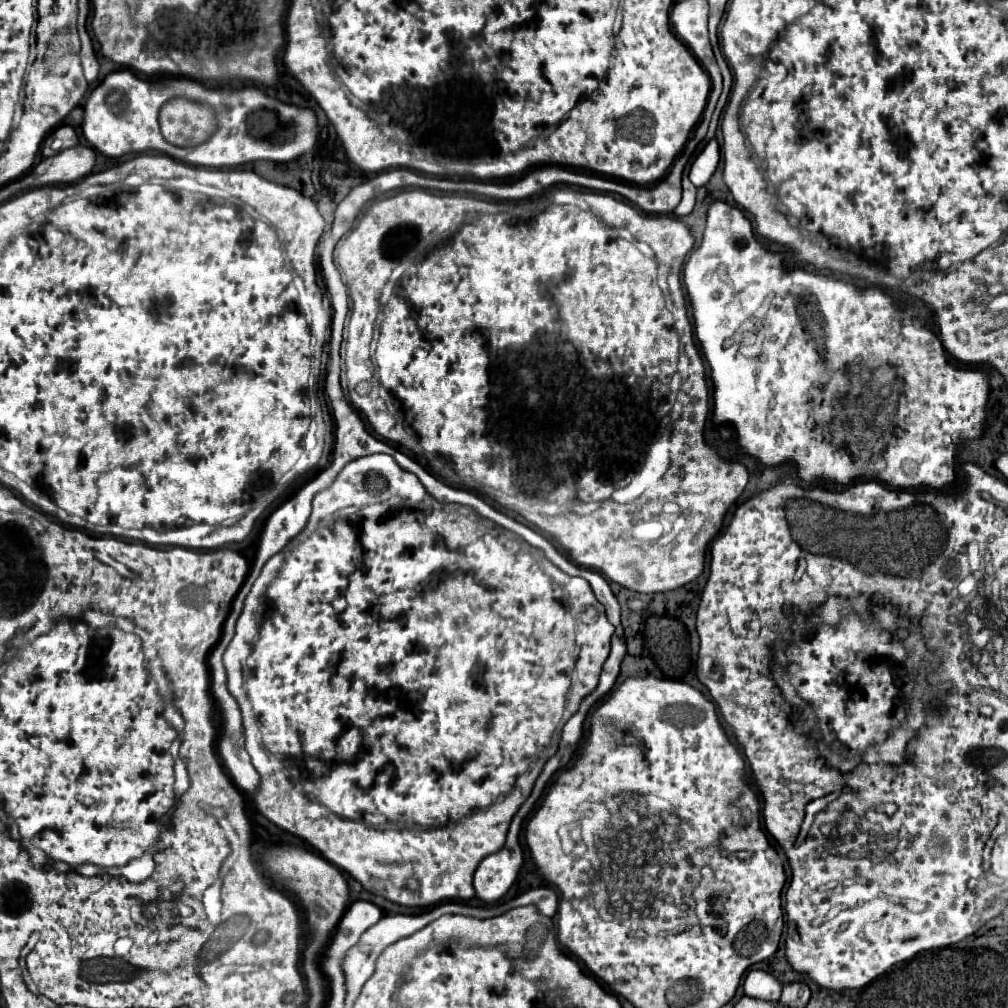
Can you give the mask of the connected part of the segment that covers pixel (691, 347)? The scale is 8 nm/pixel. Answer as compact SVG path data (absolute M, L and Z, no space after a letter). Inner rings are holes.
M562 185L554 187L552 192L543 199L534 200L533 196L521 200L520 202L522 212L520 212L520 216L516 216L516 214L512 214L512 212L504 212L504 210L508 210L508 208L506 208L506 204L502 204L502 202L500 202L500 206L498 206L496 202L486 202L486 200L476 200L476 198L465 196L465 192L440 192L440 190L426 190L426 188L400 188L400 190L392 190L392 195L390 197L388 192L388 194L378 196L378 198L374 198L374 200L370 200L370 202L364 204L364 208L358 212L358 216L356 216L356 220L354 220L350 232L346 232L346 234L338 240L338 244L334 246L334 254L332 254L332 256L334 256L334 264L336 264L336 268L340 270L342 282L344 282L344 286L346 286L348 304L350 304L350 310L344 324L342 341L346 378L348 378L348 400L352 402L352 406L354 406L357 411L364 412L364 416L368 418L368 421L365 417L362 419L370 434L373 435L374 428L376 434L380 434L382 438L396 442L396 444L398 444L398 450L403 451L405 447L405 454L410 457L414 457L414 454L415 458L416 455L422 457L422 450L425 450L430 459L429 463L426 463L426 467L437 478L443 481L444 475L446 484L474 491L487 503L496 508L496 510L500 510L500 512L504 512L504 514L516 518L518 522L522 522L522 524L530 526L532 530L540 532L542 536L546 536L564 556L568 556L574 563L586 568L592 568L592 570L604 574L606 578L610 578L612 582L616 582L616 584L620 584L620 586L624 586L624 588L630 588L630 590L634 590L634 592L654 594L654 592L676 590L676 588L680 588L680 586L684 586L684 584L696 580L696 578L702 574L702 570L704 570L704 560L706 560L706 548L708 548L710 540L714 540L714 538L720 534L726 512L728 512L730 506L736 502L736 498L742 494L742 490L744 490L744 486L746 486L746 482L748 482L748 472L746 472L746 468L744 468L742 464L734 464L734 462L722 460L722 458L716 454L716 450L714 450L712 446L708 446L706 440L704 440L704 428L706 428L706 418L708 418L708 384L706 384L706 368L704 368L704 360L702 360L702 356L698 354L698 348L696 348L696 344L694 344L694 340L692 340L692 328L690 328L690 322L688 322L688 316L686 316L687 301L685 300L685 292L682 289L680 281L682 262L684 262L686 254L692 250L694 238L692 238L692 234L688 232L688 228L686 228L682 222L672 220L672 218L668 218L668 216L648 216L648 214L640 214L633 205L618 200L606 193L582 191L581 189L571 186ZM440 206L452 206L452 212L440 212ZM412 240L414 242L410 246L406 246L406 254L404 254L404 250L402 250L400 246L402 246L402 244L408 244L408 241ZM390 244L398 244L396 250L392 250L392 256L396 256L395 259L400 262L392 262L393 271L382 272L382 264L390 264ZM393 402L400 402L402 417L399 418L398 422L394 420L393 414L389 412L389 407L391 408L393 406ZM646 450L648 450L648 453L645 462L640 466L640 456L642 456L642 452L646 452Z

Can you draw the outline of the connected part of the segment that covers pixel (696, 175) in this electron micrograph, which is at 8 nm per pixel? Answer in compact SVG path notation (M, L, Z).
M710 140L690 168L690 182L694 186L706 186L710 182L710 178L714 176L714 172L718 168L718 162L720 162L718 142Z

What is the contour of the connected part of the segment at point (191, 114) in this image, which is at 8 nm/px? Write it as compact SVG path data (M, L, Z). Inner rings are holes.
M188 98L168 100L168 104L162 106L158 120L160 120L162 136L174 146L190 148L196 144L204 144L204 140L210 140L212 134L216 132L216 114L212 112L212 108L208 108L208 104L196 104L194 100Z

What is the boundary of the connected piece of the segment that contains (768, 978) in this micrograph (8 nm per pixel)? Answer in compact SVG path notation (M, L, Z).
M750 970L744 980L744 994L762 1000L778 1000L782 992L782 982L764 970Z

